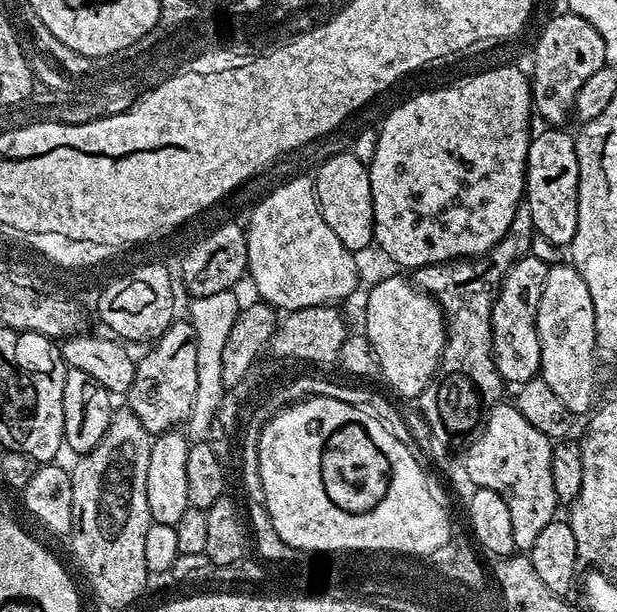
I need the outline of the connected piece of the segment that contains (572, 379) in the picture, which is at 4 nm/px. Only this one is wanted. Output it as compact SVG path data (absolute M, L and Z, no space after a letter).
M549 265L536 323L540 341L539 377L550 384L550 389L566 403L566 408L570 408L572 415L587 415L597 401L594 300L590 300L590 288L586 288L586 280L578 276L572 265Z

